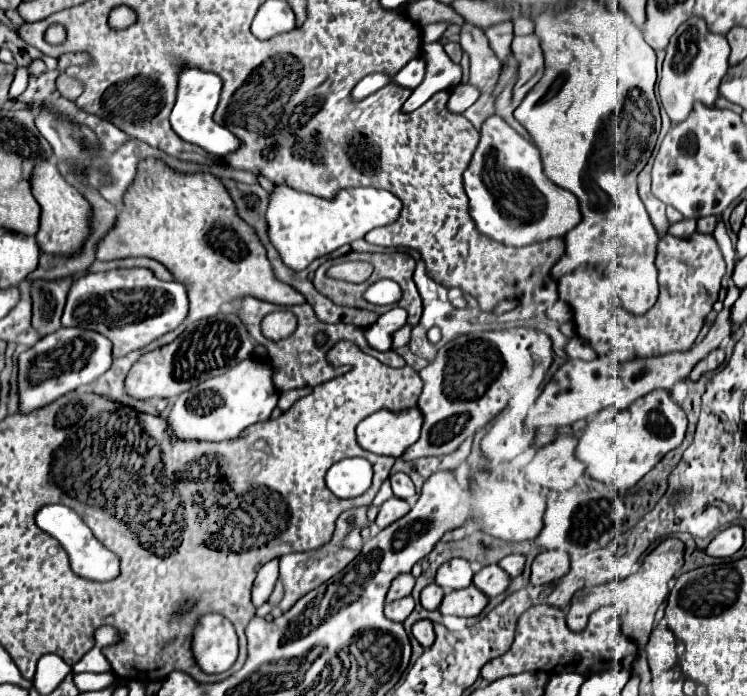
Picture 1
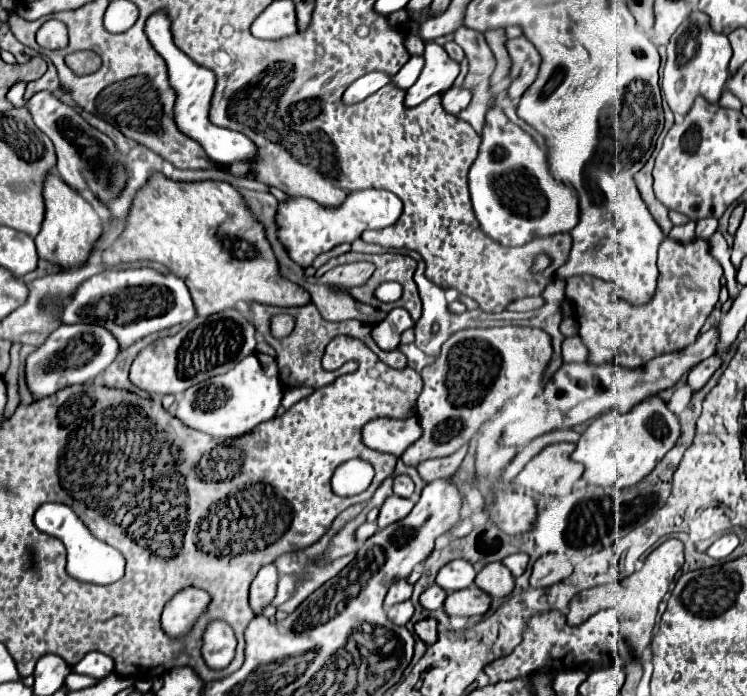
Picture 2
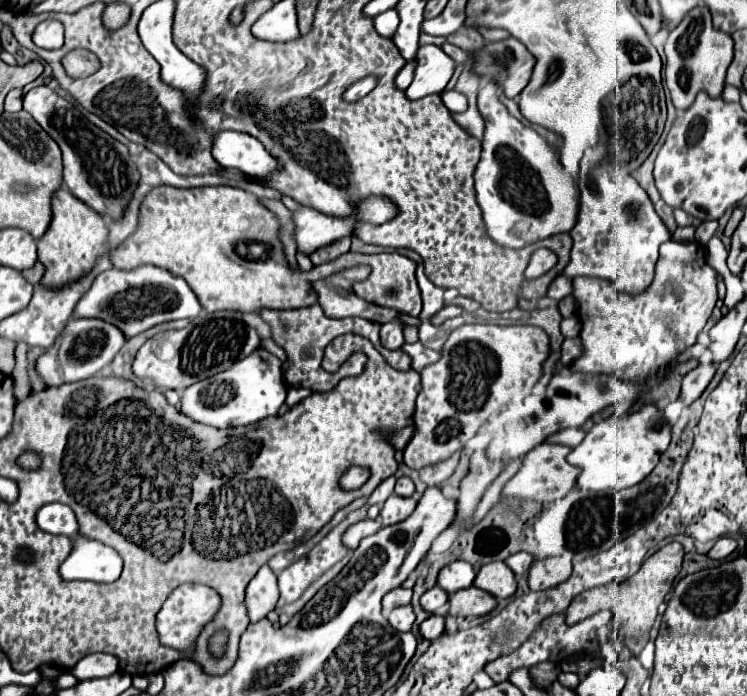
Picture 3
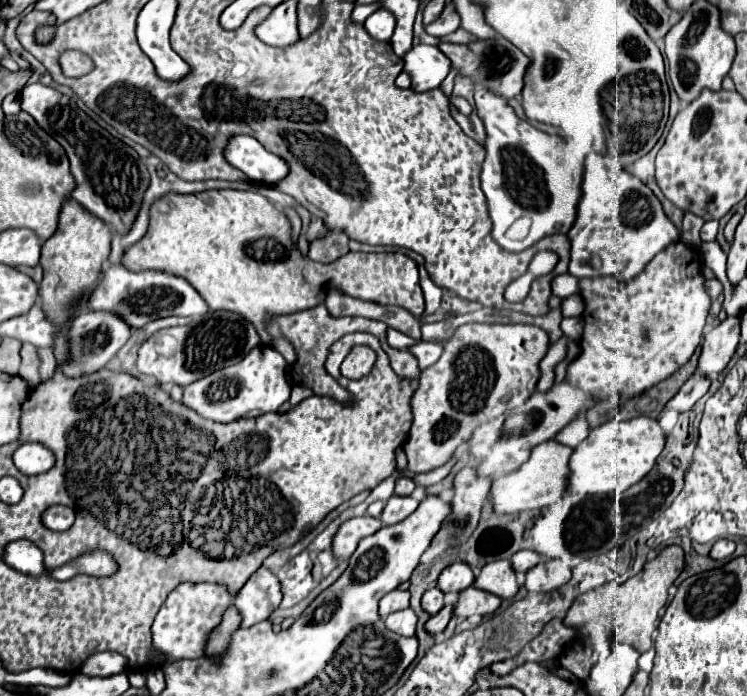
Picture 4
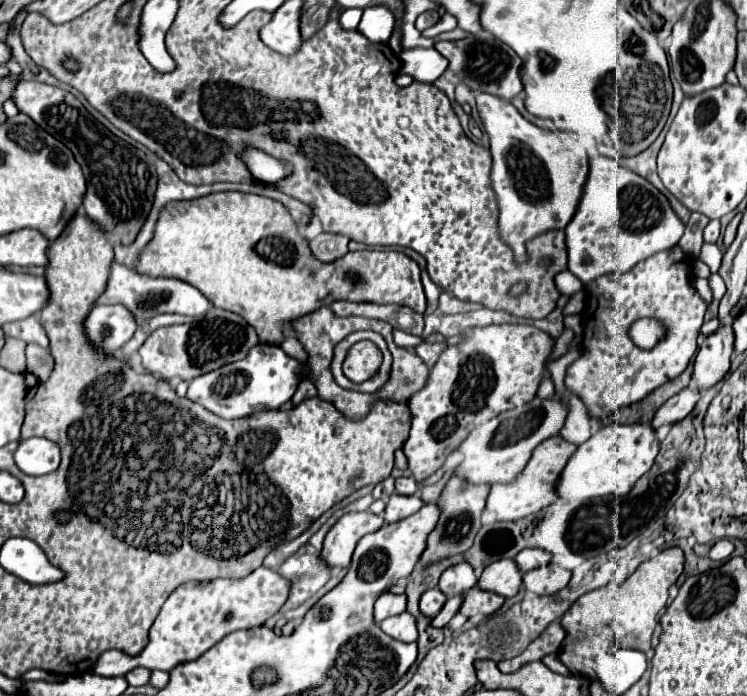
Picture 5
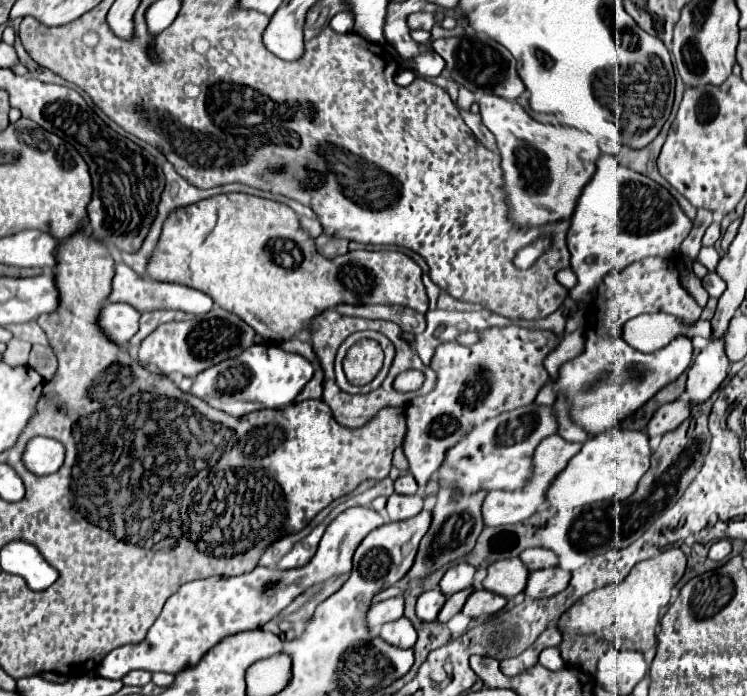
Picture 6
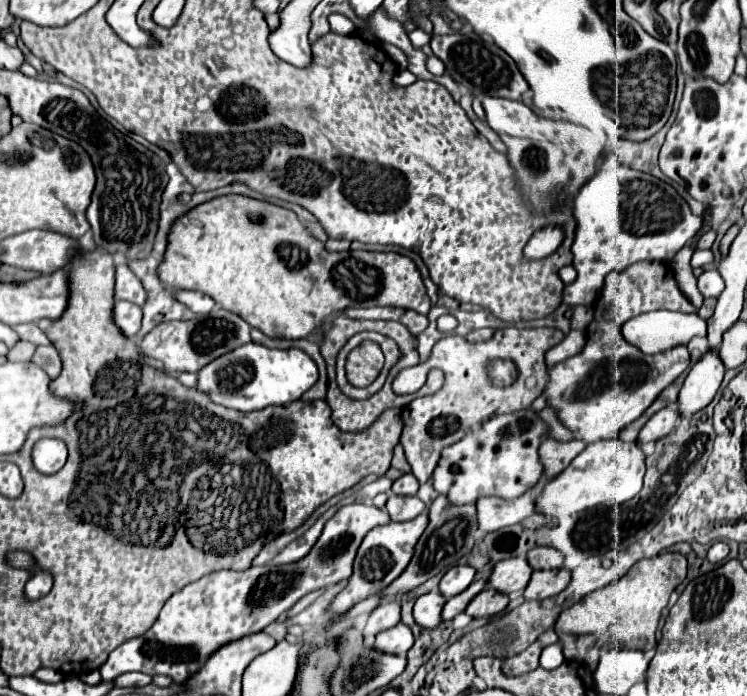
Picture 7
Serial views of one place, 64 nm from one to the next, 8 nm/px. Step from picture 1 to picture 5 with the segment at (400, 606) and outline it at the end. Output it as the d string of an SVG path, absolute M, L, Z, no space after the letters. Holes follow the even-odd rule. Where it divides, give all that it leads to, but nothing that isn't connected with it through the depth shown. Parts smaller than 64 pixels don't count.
M402 612L400 616L390 616L388 620L382 622L382 630L402 642L414 642L418 640L418 630L416 630L416 620L410 612Z

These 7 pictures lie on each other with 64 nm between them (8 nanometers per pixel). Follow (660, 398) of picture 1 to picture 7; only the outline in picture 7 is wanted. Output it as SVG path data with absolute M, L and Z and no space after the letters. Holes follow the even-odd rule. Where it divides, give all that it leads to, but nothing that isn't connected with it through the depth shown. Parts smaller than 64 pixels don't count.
M620 436L612 440L598 440L588 444L570 466L552 478L540 492L536 506L542 514L564 516L574 514L596 504L622 504L634 498L642 490L642 478L646 472L644 450L640 442L624 442Z

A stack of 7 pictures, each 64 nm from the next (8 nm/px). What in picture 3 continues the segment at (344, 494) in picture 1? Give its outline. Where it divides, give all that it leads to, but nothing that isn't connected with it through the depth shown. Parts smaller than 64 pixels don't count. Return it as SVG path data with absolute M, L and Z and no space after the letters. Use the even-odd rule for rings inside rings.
M350 466L338 480L342 490L358 490L368 482L368 468L360 468L360 466Z

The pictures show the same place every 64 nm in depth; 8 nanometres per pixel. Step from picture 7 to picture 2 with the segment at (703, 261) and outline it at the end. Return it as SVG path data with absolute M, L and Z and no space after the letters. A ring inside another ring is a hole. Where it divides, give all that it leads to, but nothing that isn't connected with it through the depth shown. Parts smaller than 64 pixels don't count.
M714 232L710 238L710 246L712 246L712 254L714 258L724 266L726 262L730 262L730 246L726 242L726 238L720 232Z

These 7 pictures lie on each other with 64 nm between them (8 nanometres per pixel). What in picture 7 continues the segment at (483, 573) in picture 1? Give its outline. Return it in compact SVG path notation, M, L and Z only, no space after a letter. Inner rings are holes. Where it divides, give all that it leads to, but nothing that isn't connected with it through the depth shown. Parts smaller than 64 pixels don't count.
M516 556L516 558L498 562L492 568L492 574L486 584L490 584L494 590L502 594L512 594L512 592L524 590L526 584L530 582L530 576L532 576L532 568L528 560L524 556Z

